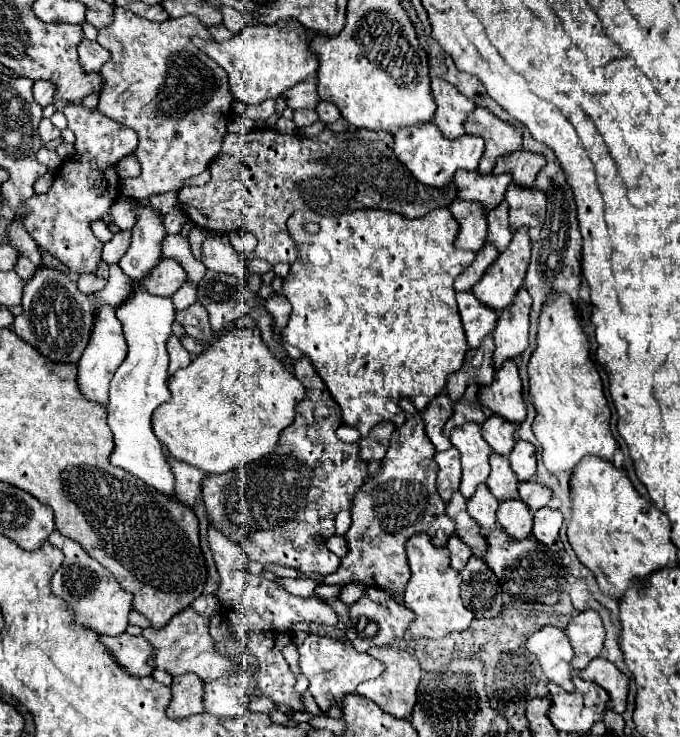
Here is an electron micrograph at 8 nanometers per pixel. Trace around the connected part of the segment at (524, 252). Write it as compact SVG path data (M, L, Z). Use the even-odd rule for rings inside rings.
M520 228L514 232L510 246L500 252L496 262L486 270L482 280L472 288L472 292L484 300L486 306L500 312L512 304L518 288L524 282L528 264L530 264L530 236L528 228Z

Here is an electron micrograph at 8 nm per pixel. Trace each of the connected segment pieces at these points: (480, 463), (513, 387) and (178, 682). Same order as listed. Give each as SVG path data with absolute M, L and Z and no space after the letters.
M462 424L450 432L450 442L462 456L462 484L460 492L470 498L478 484L486 482L490 474L488 458L492 454L490 444L482 438L480 424Z
M506 360L506 364L496 370L494 382L480 386L478 398L494 414L520 424L526 418L526 404L522 400L522 380L518 376L516 362Z
M194 674L174 676L168 716L170 718L188 718L194 714L202 714L204 712L202 686L204 686L202 680Z

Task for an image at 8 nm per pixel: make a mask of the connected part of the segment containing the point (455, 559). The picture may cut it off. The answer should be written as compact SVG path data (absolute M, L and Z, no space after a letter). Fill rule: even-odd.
M452 534L452 536L450 536L450 540L448 540L446 548L450 550L452 568L454 568L454 570L462 570L462 568L466 566L468 558L472 556L472 550L470 550L470 548L460 540L460 536L456 536L456 534Z

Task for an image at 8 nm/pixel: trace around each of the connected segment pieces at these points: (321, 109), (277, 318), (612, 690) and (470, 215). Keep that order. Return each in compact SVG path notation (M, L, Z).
M322 102L322 104L318 104L316 112L318 112L318 116L320 116L320 120L322 120L324 124L332 124L332 122L336 122L336 120L340 118L340 112L338 112L338 108L336 108L332 102Z
M272 294L268 300L266 300L266 310L274 316L274 340L278 342L280 336L278 336L278 330L282 330L290 318L290 312L292 312L292 306L288 304L286 296L284 294Z
M594 658L584 670L578 674L582 680L592 680L602 686L610 694L608 710L622 714L628 702L628 678L608 660Z
M454 200L454 204L450 204L448 210L460 224L460 234L456 238L456 246L464 248L464 250L478 252L484 246L486 234L488 234L484 206L478 202Z

